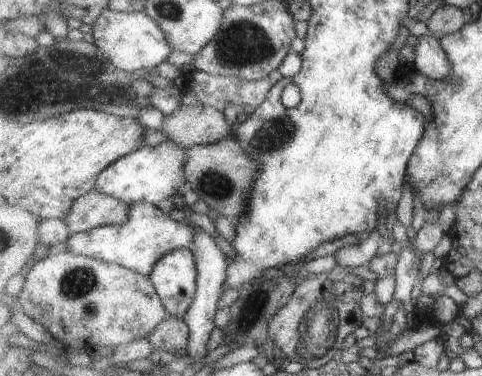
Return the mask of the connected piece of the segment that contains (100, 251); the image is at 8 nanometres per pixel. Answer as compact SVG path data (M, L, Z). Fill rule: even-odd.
M138 202L131 206L130 219L120 225L107 225L84 233L72 234L66 249L108 263L117 263L125 268L150 275L156 262L175 249L190 249L198 239L197 232L186 222L176 222L166 212L152 203Z

